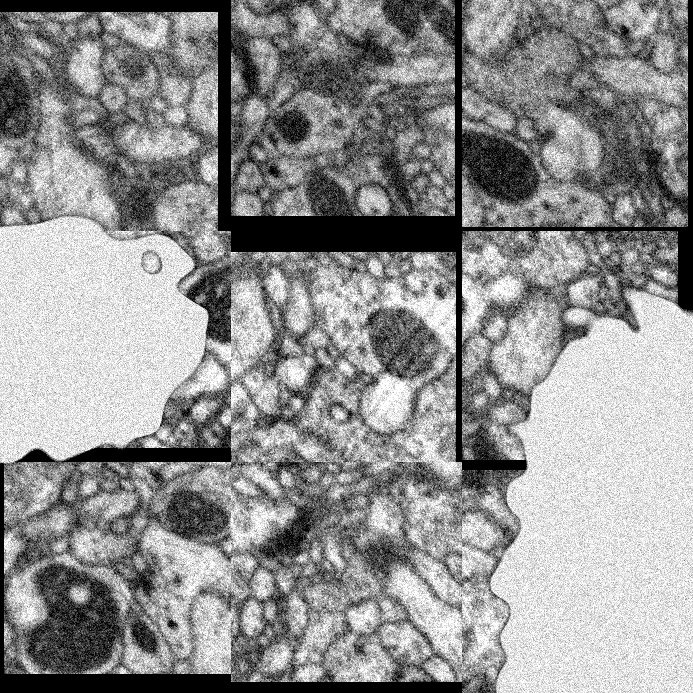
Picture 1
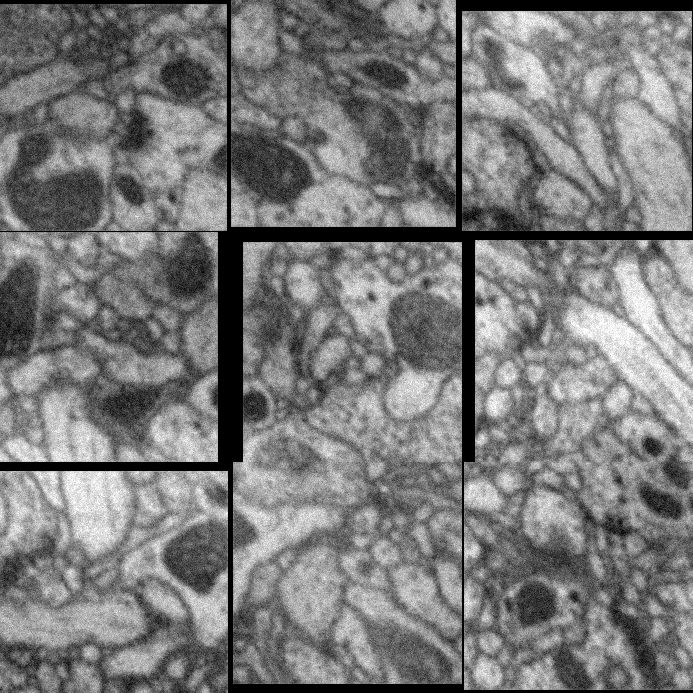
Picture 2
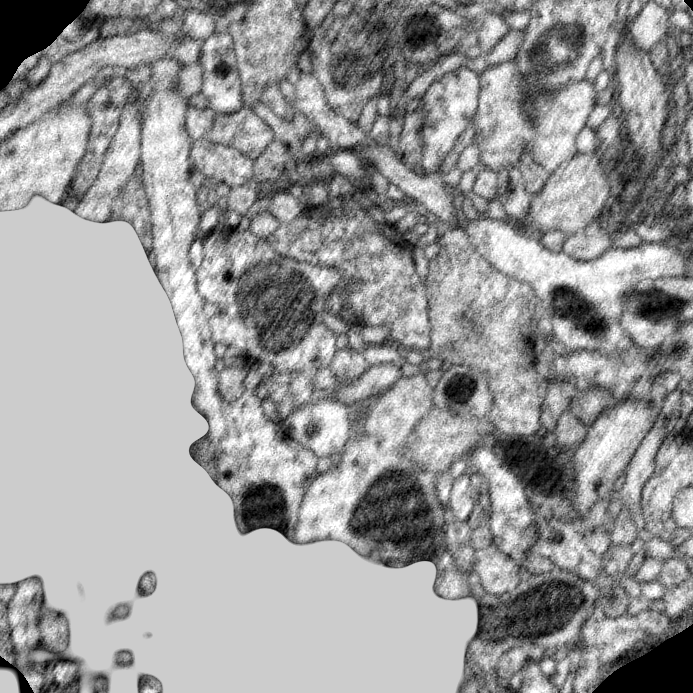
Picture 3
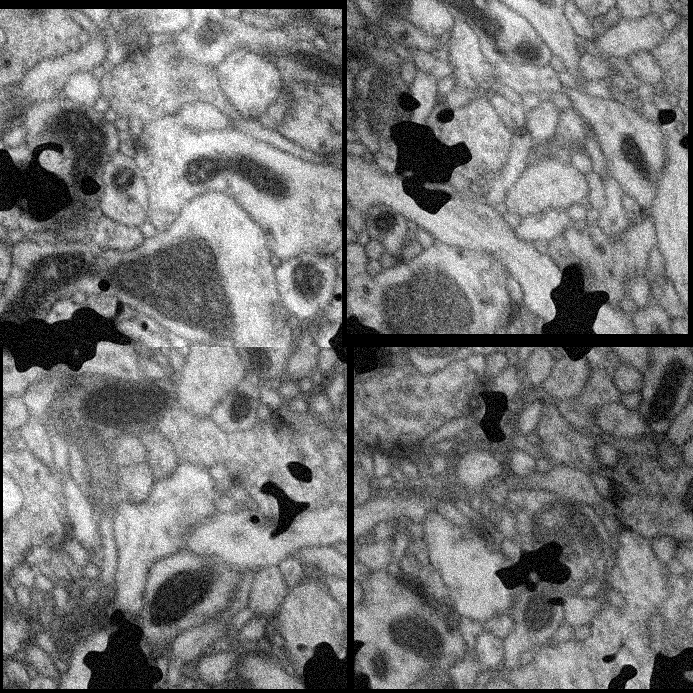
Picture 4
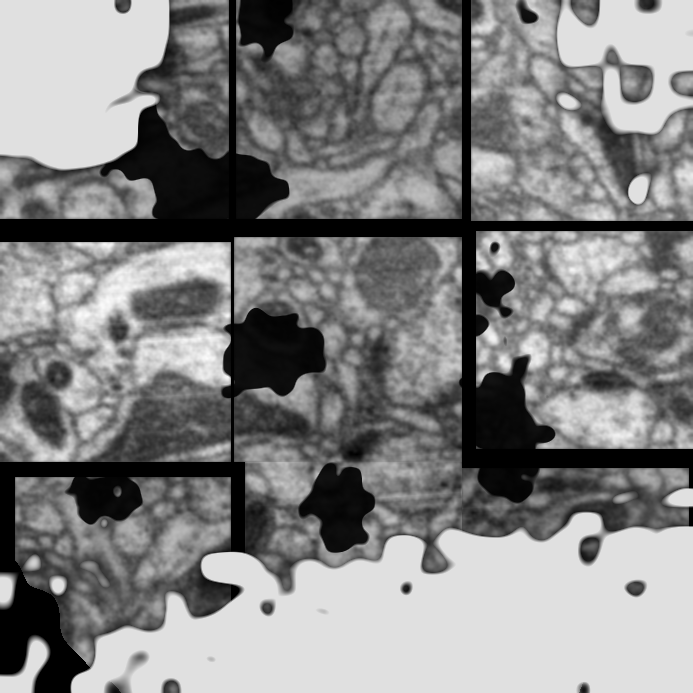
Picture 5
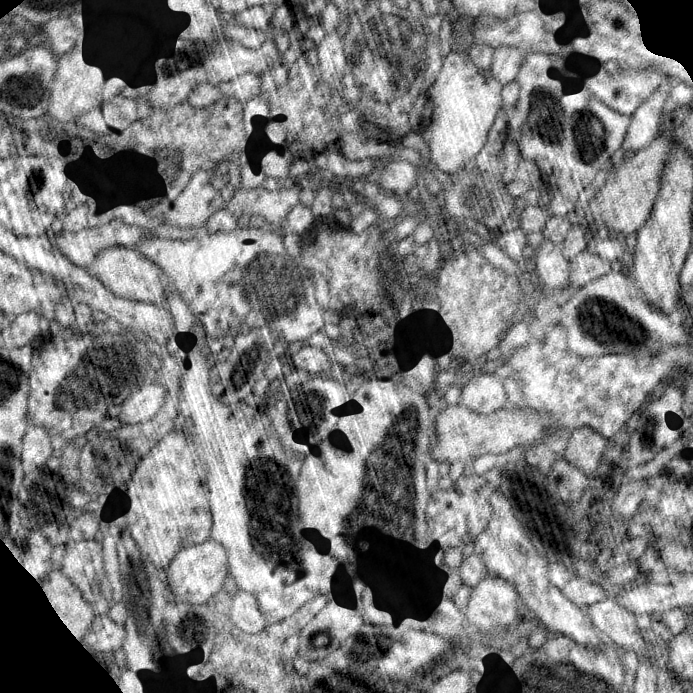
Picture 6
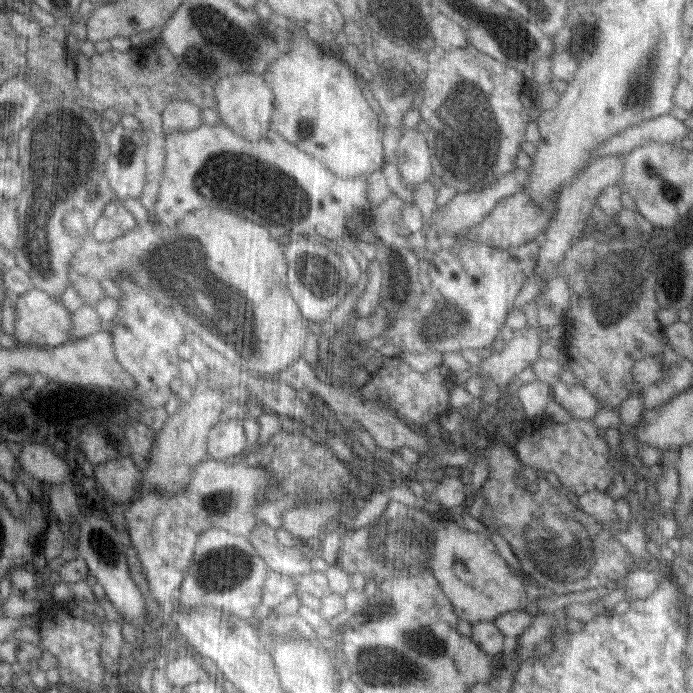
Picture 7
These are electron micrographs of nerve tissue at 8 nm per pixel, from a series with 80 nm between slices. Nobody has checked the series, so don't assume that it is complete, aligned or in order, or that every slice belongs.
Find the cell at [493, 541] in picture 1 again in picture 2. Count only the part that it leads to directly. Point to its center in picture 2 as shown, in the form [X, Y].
[469, 72]

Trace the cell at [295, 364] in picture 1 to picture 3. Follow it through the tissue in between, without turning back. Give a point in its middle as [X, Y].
[348, 364]

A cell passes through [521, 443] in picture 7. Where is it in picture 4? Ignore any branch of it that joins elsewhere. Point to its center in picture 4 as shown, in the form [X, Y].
[560, 445]

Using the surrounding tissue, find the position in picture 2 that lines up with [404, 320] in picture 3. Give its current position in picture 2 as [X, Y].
[340, 417]

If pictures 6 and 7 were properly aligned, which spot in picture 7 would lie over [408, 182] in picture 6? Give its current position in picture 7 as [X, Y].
[445, 492]

